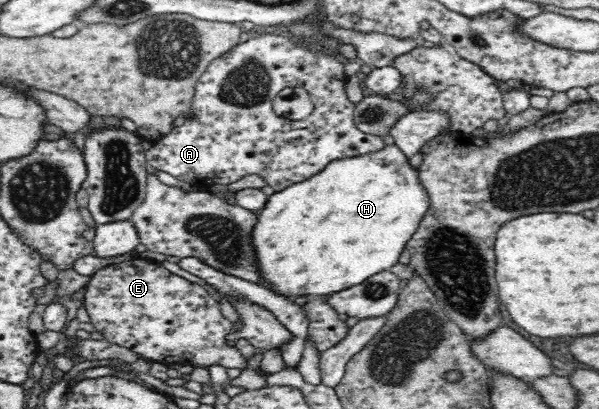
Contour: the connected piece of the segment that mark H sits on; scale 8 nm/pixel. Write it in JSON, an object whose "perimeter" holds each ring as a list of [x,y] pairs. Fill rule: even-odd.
{"perimeter":[[[396,144],[386,145],[381,152],[370,153],[362,157],[345,158],[340,161],[332,161],[320,173],[308,180],[293,184],[288,189],[281,190],[280,193],[271,194],[266,201],[265,207],[261,210],[260,215],[250,232],[251,252],[253,252],[253,264],[255,276],[263,288],[268,289],[272,294],[279,297],[309,296],[309,297],[330,297],[334,293],[340,293],[343,290],[356,286],[364,282],[368,277],[389,270],[398,263],[398,258],[414,234],[424,212],[427,210],[427,194],[423,192],[422,185],[418,184],[417,169],[410,165],[408,157],[404,155],[402,149]]]}

